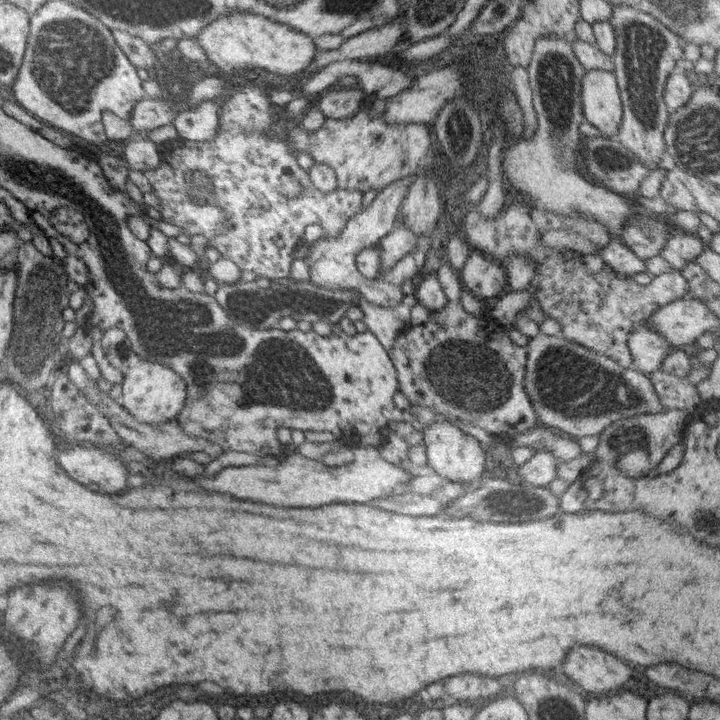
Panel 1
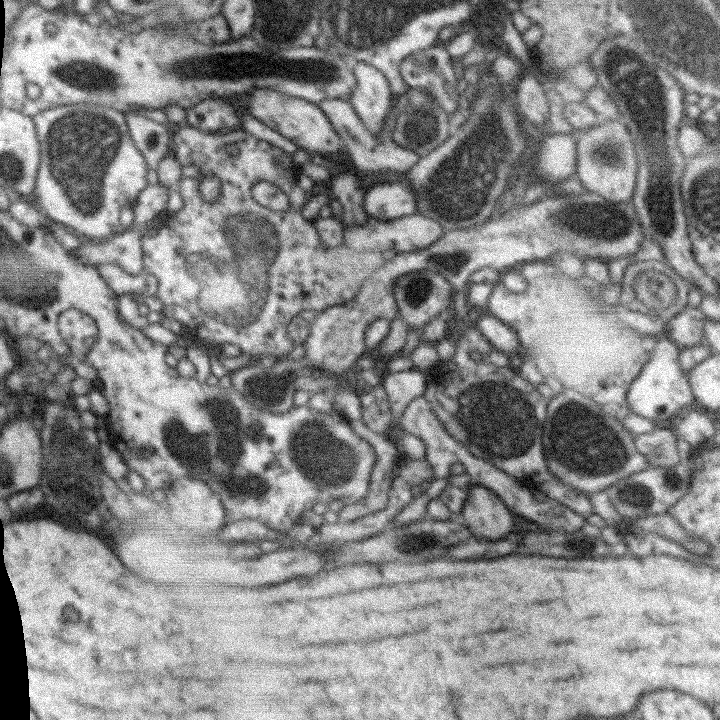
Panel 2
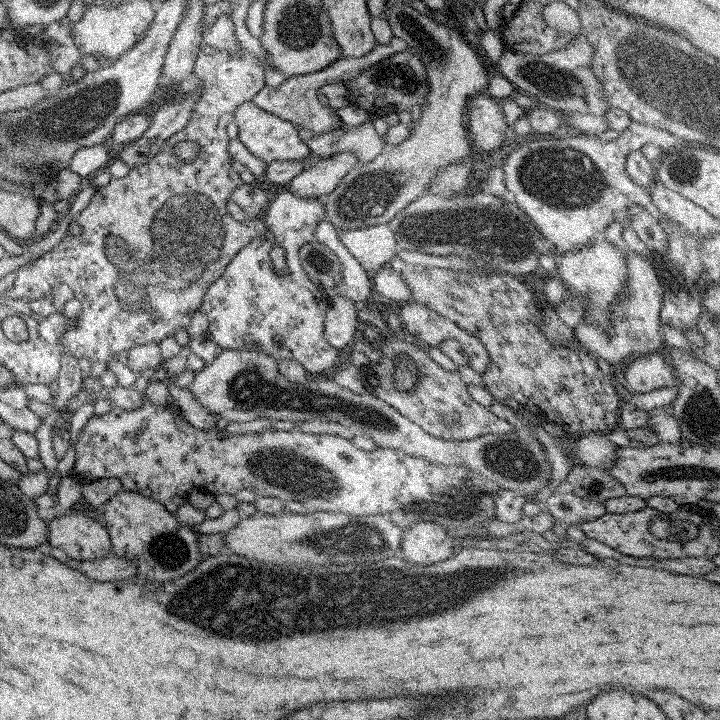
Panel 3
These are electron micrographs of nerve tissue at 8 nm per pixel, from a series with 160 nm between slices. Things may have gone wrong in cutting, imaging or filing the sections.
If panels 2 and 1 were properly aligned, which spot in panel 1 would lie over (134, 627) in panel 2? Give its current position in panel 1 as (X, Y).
(75, 523)

